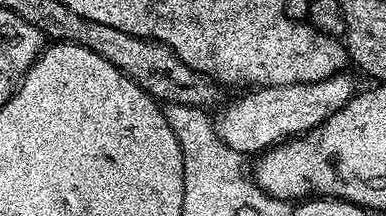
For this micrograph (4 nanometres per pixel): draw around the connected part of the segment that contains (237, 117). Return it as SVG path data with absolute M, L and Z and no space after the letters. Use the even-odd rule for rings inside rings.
M346 75L312 81L306 85L266 85L254 88L234 99L230 105L220 106L215 128L223 143L242 155L262 151L316 129L335 111L339 111L355 95L353 81Z

